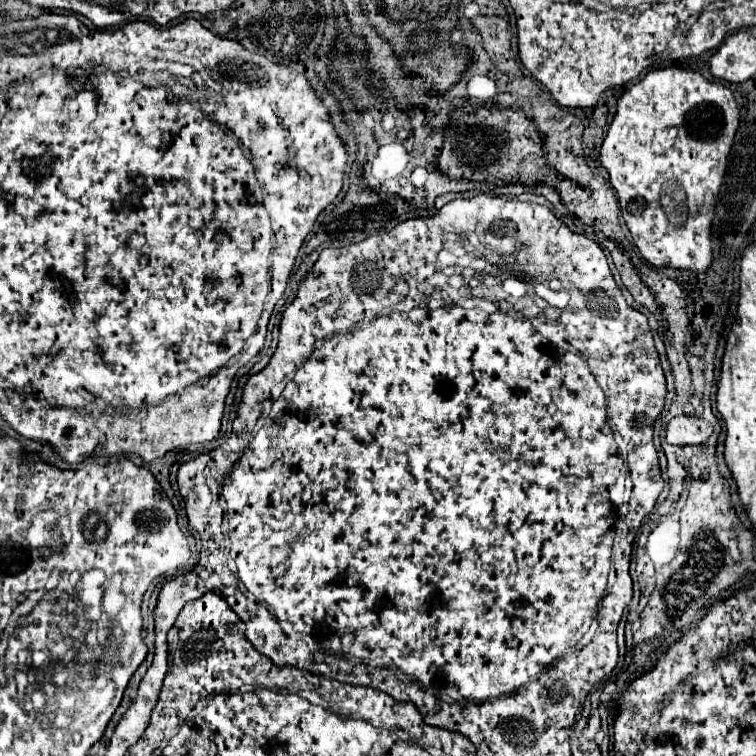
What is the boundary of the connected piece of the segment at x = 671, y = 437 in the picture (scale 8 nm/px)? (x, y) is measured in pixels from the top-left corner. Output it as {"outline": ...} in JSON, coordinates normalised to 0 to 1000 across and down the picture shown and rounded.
{"outline":[[[892,552],[881,565],[881,583],[886,589],[926,589],[942,575],[942,562],[926,552]]]}

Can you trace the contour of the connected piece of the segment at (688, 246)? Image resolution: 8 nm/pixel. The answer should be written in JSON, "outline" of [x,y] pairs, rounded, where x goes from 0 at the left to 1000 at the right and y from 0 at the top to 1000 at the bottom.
{"outline":[[[899,89],[862,91],[817,131],[815,152],[794,194],[794,216],[815,250],[823,287],[836,308],[839,324],[860,351],[915,361],[934,361],[942,353],[944,274],[976,165],[979,147],[971,123],[950,107],[931,104],[923,94]]]}

